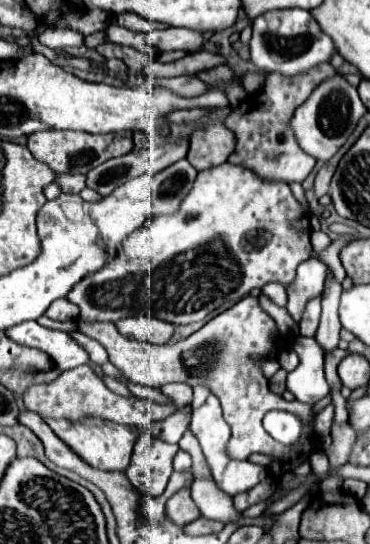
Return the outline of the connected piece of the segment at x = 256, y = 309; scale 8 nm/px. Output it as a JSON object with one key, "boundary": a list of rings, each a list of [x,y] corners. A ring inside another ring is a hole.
{"boundary":[[[247,295],[227,311],[213,317],[209,323],[205,323],[199,331],[195,331],[191,337],[181,339],[177,343],[167,345],[151,345],[127,339],[121,335],[111,321],[103,323],[89,323],[77,319],[77,329],[85,333],[87,337],[99,341],[109,361],[133,383],[141,383],[153,389],[159,389],[167,383],[185,383],[189,387],[203,385],[207,387],[223,407],[223,417],[227,425],[231,427],[231,441],[229,441],[229,453],[241,453],[241,456],[230,456],[231,459],[242,460],[242,453],[265,453],[275,457],[269,463],[271,475],[277,475],[277,479],[285,471],[292,472],[301,463],[309,463],[309,455],[319,449],[315,443],[313,433],[309,431],[313,423],[313,405],[299,403],[299,401],[285,401],[279,395],[269,391],[267,377],[263,375],[263,361],[277,361],[280,352],[289,345],[287,339],[277,338],[277,325],[271,315],[267,315],[257,297]],[[283,409],[293,415],[297,415],[303,423],[303,435],[295,447],[279,445],[273,437],[267,437],[267,431],[261,425],[261,419],[267,411]]]}

